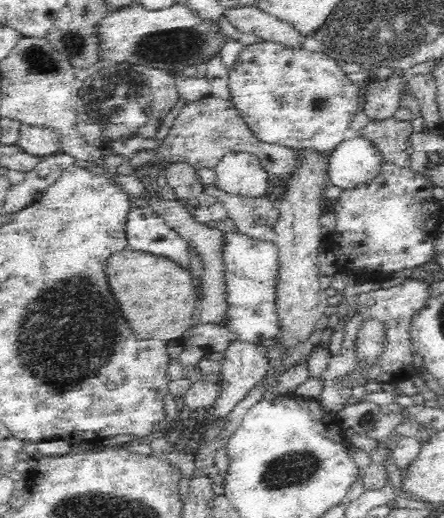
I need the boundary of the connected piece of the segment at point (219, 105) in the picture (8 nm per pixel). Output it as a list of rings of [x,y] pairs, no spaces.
[[[206,96],[198,101],[186,104],[176,115],[169,134],[161,140],[159,146],[154,148],[155,160],[166,161],[166,163],[187,163],[195,169],[210,168],[220,161],[222,156],[229,152],[250,152],[261,158],[261,163],[268,173],[279,178],[286,178],[290,169],[297,164],[297,152],[284,146],[266,143],[258,136],[237,109],[232,107],[229,101],[216,96]]]

